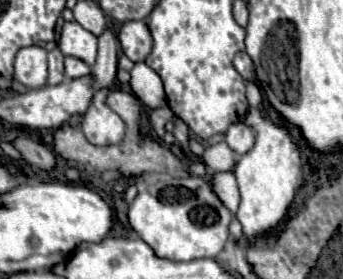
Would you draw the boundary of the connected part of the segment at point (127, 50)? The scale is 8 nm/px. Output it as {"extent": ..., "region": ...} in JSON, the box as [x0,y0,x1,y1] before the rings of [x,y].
{"extent":[119,21,151,61],"region":[[[127,21],[123,23],[121,31],[119,31],[119,41],[121,41],[121,49],[123,53],[131,59],[131,61],[145,61],[147,55],[151,53],[151,33],[145,21]]]}

